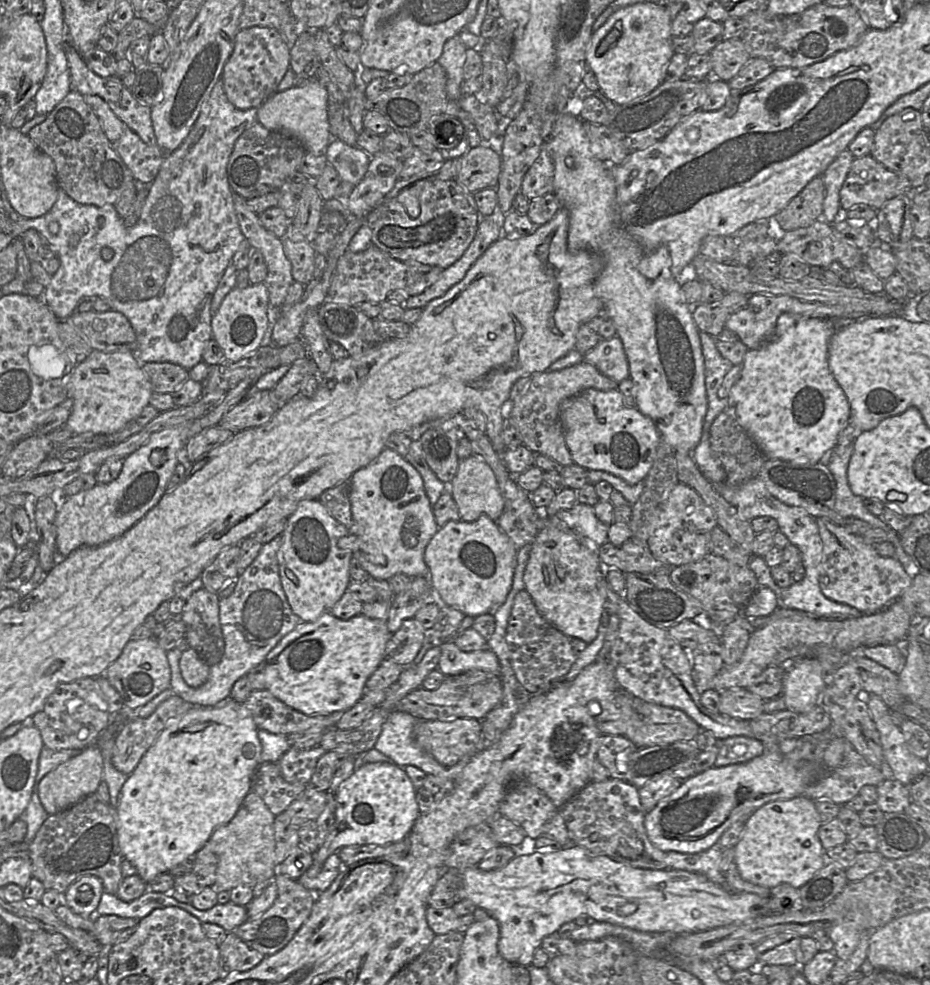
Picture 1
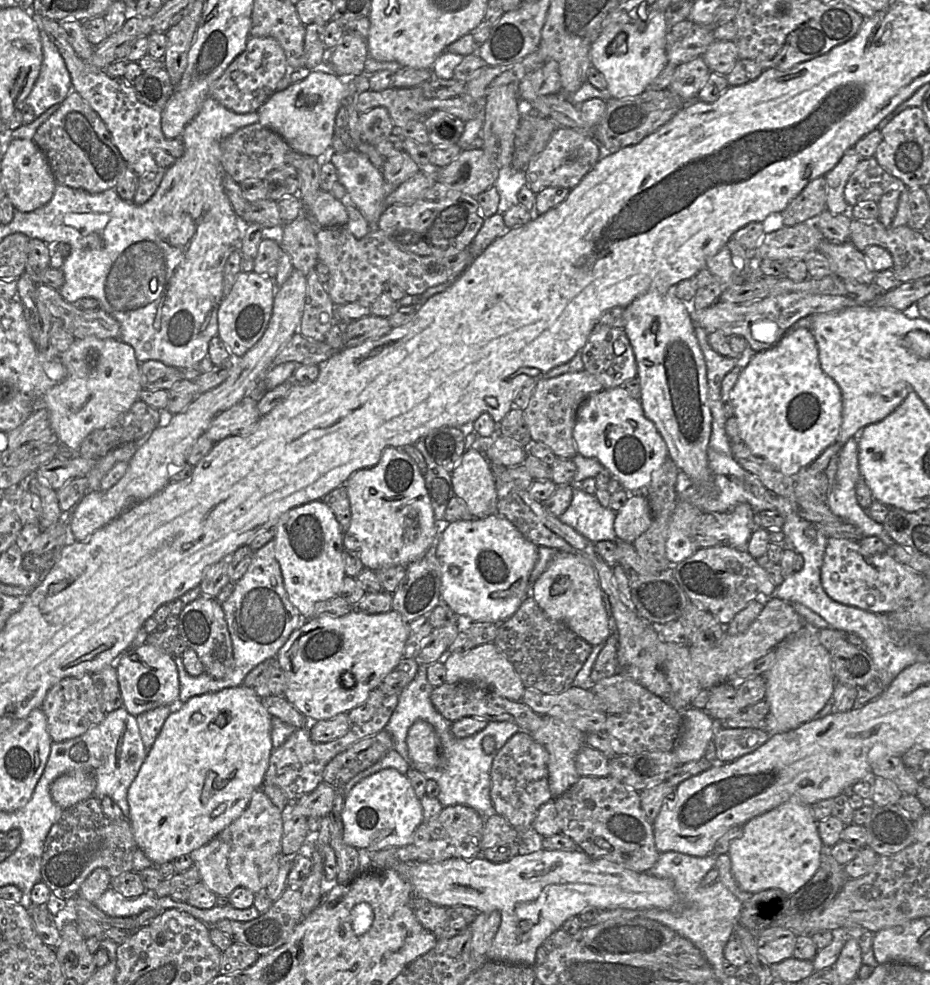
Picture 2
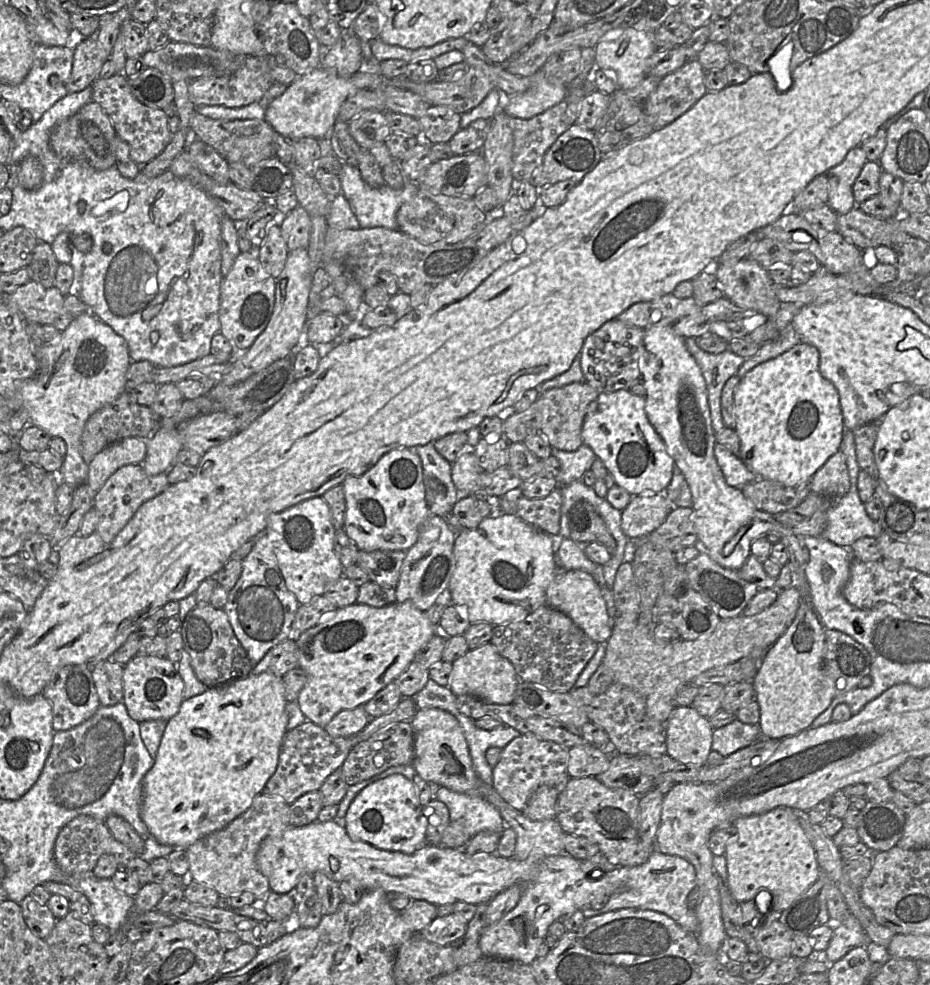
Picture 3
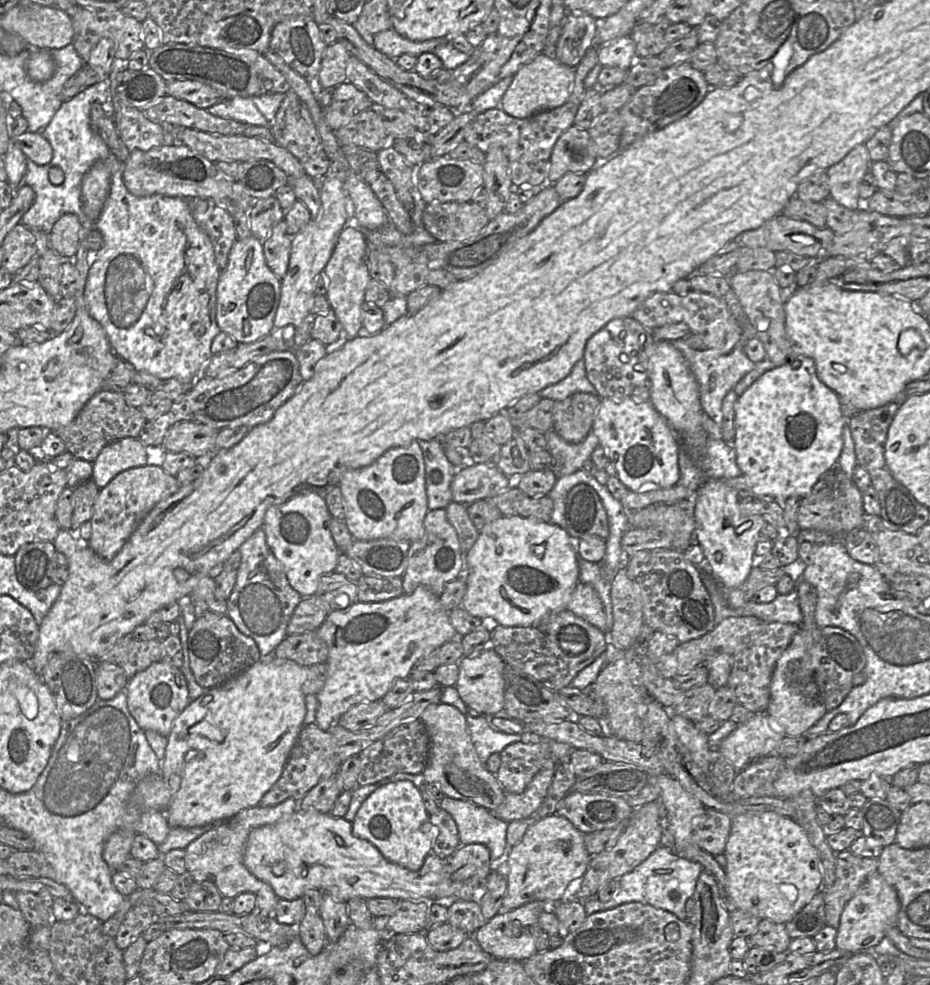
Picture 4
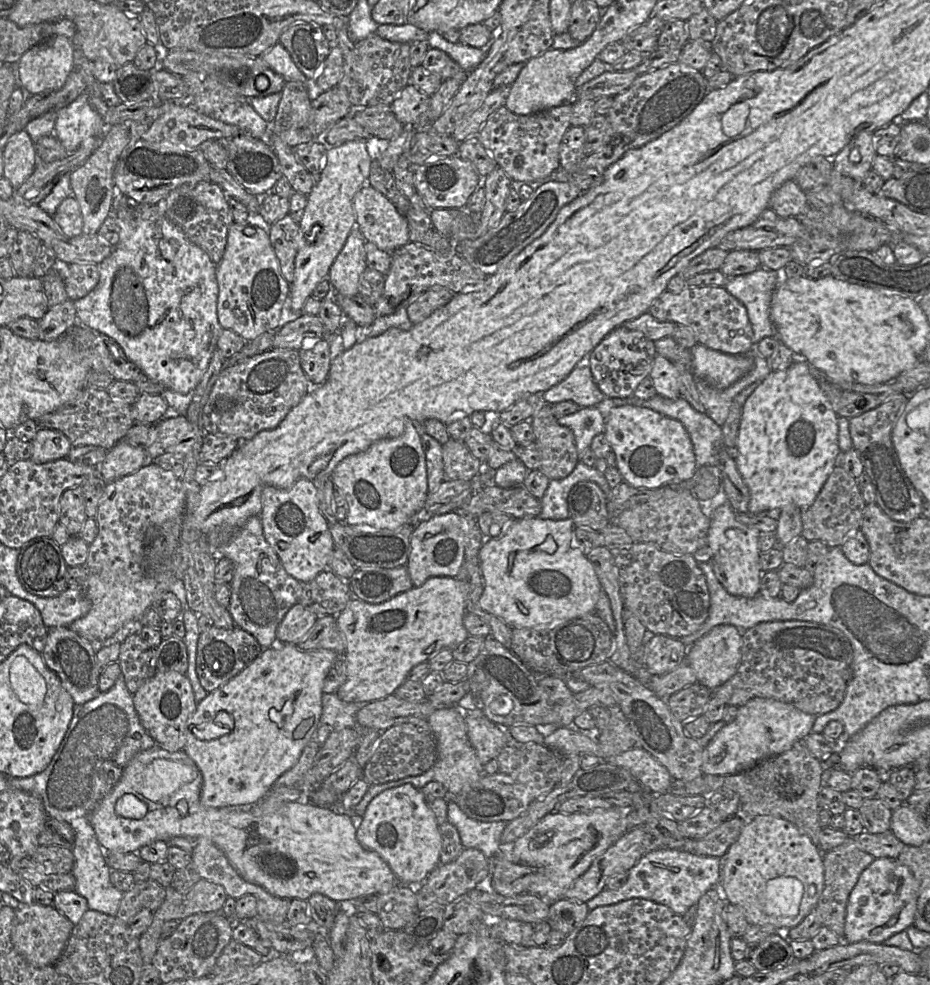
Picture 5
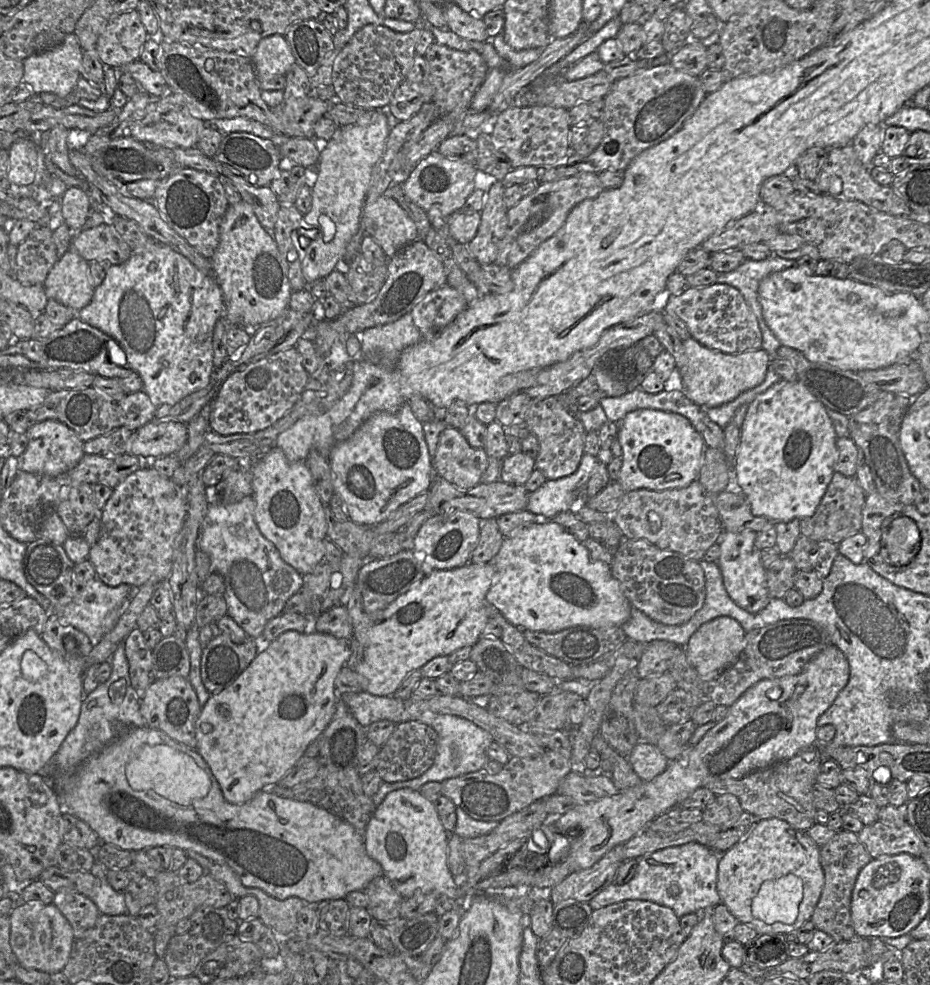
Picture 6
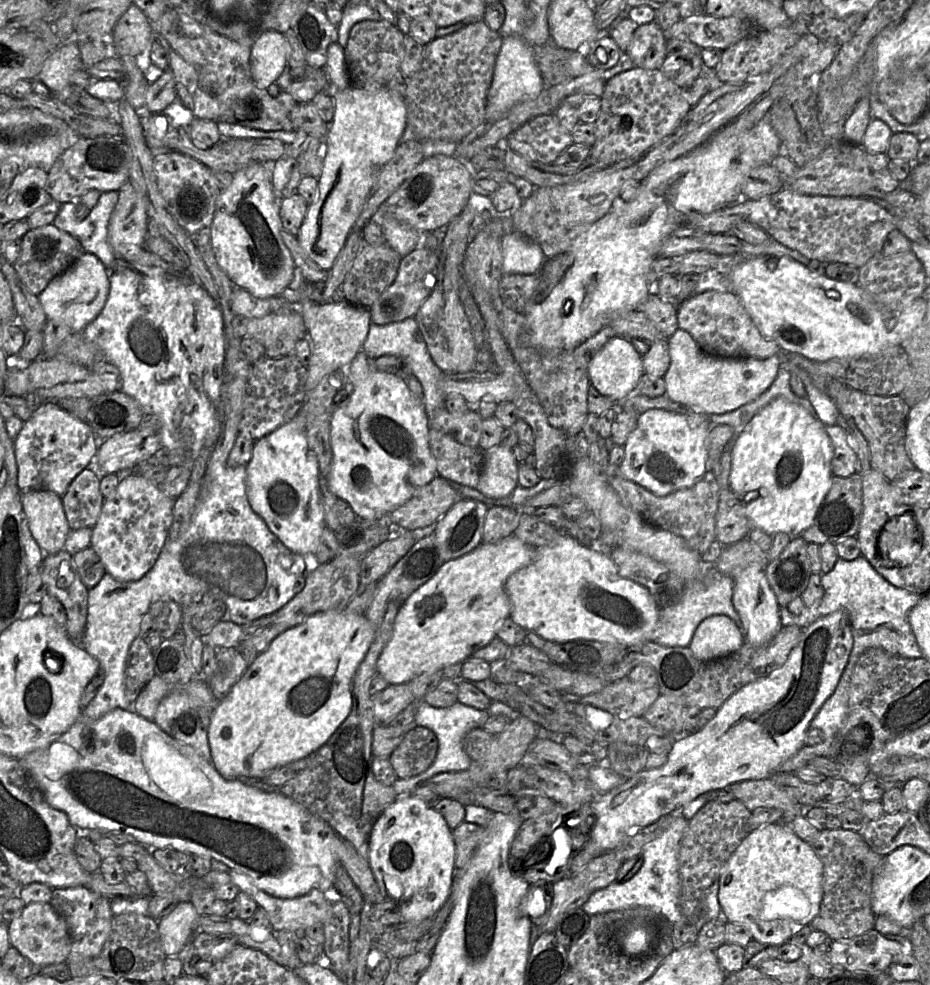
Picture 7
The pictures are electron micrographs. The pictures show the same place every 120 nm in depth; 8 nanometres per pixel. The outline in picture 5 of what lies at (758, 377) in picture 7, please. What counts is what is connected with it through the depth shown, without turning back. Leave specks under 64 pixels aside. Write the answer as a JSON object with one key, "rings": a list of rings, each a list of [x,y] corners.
{"rings":[[[698,343],[690,349],[690,353],[695,377],[717,389],[731,386],[746,375],[753,366],[749,354],[724,354]]]}

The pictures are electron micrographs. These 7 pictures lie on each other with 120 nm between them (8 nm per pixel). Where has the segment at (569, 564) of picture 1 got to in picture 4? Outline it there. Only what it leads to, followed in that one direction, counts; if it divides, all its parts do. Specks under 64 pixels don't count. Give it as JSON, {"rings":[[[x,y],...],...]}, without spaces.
{"rings":[[[578,582],[575,586],[567,610],[606,632],[606,615],[602,602],[592,586]]]}

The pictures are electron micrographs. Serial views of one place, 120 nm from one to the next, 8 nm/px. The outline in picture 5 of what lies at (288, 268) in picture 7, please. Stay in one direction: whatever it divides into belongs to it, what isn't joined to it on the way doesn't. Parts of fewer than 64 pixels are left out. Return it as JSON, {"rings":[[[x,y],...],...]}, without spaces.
{"rings":[[[233,222],[228,230],[222,260],[216,266],[218,283],[217,315],[223,329],[253,340],[267,331],[279,330],[281,310],[290,293],[267,232],[249,223]]]}

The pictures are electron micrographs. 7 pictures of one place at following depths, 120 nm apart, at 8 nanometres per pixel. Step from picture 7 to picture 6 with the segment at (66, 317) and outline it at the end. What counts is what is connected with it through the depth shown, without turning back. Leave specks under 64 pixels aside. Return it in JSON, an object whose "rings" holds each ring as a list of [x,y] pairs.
{"rings":[[[70,247],[52,267],[44,281],[47,298],[58,301],[76,313],[87,306],[95,290],[89,264]]]}

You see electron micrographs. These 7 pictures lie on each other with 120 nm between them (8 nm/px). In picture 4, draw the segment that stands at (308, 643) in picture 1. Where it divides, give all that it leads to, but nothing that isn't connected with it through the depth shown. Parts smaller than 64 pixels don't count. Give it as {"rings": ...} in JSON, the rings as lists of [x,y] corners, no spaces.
{"rings":[[[424,586],[417,587],[411,594],[387,601],[356,602],[347,609],[329,612],[316,633],[328,647],[327,679],[323,689],[316,695],[319,704],[315,723],[323,731],[337,726],[338,719],[351,707],[381,700],[396,680],[407,679],[418,659],[439,649],[446,642],[461,641],[462,637],[451,624],[449,612],[439,597]]]}

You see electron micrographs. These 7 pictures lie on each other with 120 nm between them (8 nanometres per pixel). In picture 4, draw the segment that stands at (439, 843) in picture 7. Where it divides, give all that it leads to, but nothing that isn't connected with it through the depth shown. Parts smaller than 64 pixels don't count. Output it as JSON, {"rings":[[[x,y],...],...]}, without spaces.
{"rings":[[[401,780],[379,787],[363,802],[352,822],[352,833],[372,843],[388,861],[418,871],[432,852],[435,825],[430,821],[419,788],[411,781]]]}

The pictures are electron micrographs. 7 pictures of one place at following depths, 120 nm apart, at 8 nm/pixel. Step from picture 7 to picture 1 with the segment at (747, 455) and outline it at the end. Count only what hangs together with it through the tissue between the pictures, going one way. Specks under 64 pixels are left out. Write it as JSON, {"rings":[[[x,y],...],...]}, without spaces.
{"rings":[[[782,313],[773,338],[757,349],[747,350],[730,395],[739,424],[766,458],[795,464],[817,463],[835,446],[839,434],[849,424],[849,402],[828,364],[828,347],[834,332],[830,319]]]}

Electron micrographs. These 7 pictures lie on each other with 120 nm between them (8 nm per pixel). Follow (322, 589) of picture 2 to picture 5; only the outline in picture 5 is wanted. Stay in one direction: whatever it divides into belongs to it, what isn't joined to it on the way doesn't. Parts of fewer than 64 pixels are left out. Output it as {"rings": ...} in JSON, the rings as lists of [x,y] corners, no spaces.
{"rings":[[[299,479],[288,489],[266,486],[261,501],[260,520],[265,540],[286,572],[299,582],[307,583],[328,570],[335,546],[329,523],[319,510],[315,484],[309,479]]]}

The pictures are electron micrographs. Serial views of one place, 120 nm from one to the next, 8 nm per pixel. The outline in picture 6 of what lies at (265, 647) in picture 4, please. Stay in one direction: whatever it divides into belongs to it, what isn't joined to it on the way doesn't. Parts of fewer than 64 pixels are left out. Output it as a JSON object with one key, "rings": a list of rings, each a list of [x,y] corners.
{"rings":[[[207,488],[208,510],[204,519],[204,530],[201,539],[201,549],[208,555],[211,572],[217,572],[224,581],[224,598],[229,615],[253,639],[262,637],[267,622],[280,615],[289,598],[304,585],[304,575],[286,563],[275,545],[266,539],[256,524],[254,518],[254,494],[242,500],[225,504],[220,502],[217,495]]]}

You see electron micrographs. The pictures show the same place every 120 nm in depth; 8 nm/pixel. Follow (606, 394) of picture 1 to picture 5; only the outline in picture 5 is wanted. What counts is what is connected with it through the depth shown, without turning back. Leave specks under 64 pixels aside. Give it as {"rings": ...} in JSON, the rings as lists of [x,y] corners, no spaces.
{"rings":[[[631,404],[612,408],[603,433],[616,455],[623,482],[632,487],[656,489],[681,483],[697,470],[693,445],[683,424],[650,408]]]}

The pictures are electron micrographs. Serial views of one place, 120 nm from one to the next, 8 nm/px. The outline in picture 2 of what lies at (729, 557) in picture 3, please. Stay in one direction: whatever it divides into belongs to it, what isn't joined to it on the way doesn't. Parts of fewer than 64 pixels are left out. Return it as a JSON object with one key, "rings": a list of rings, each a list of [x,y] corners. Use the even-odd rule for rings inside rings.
{"rings":[[[676,285],[667,293],[647,291],[624,308],[624,331],[633,348],[637,378],[640,382],[640,403],[647,419],[652,421],[666,443],[668,457],[696,484],[713,492],[707,450],[711,435],[711,412],[708,405],[706,364],[695,335],[695,325],[688,313],[689,303],[675,296]],[[740,503],[732,510],[719,516],[728,545],[736,549],[746,549],[754,524],[755,511],[748,503]]]}

